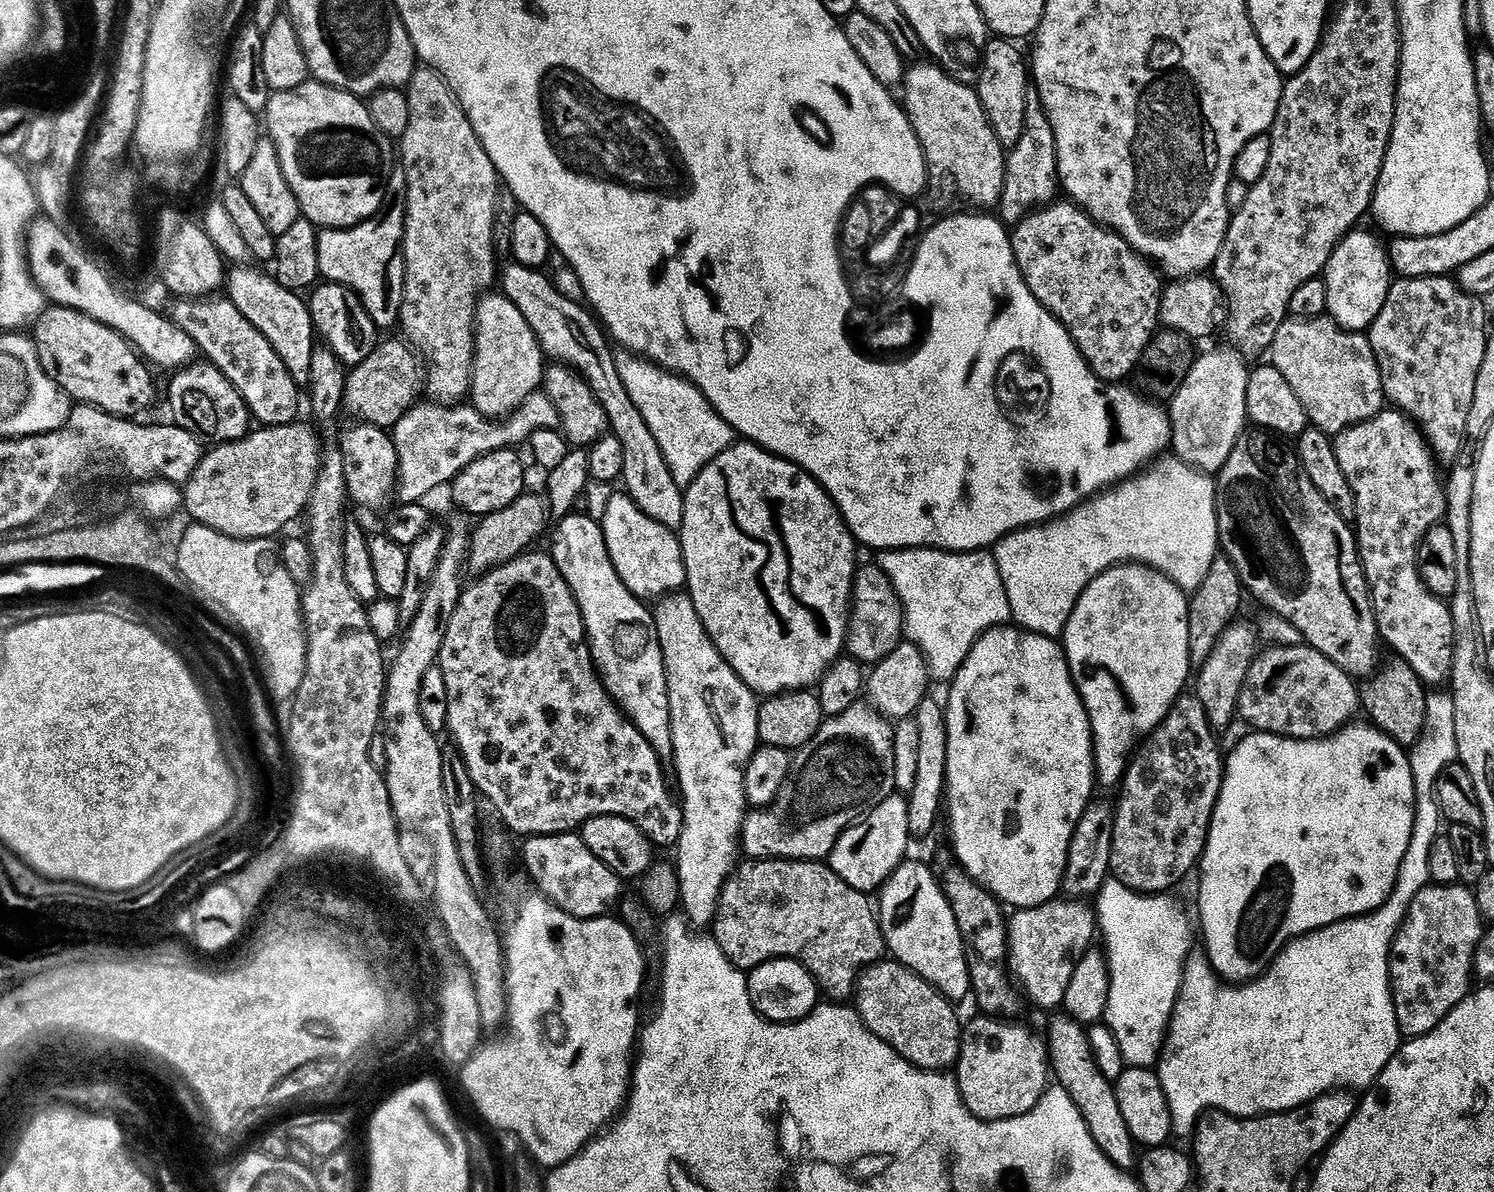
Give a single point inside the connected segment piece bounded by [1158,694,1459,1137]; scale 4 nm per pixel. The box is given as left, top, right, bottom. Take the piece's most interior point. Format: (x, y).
(1322, 1018)

